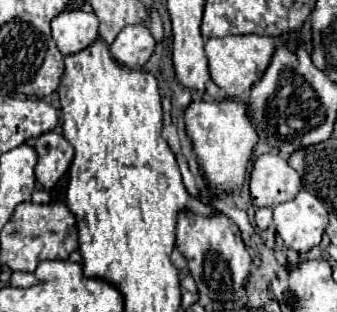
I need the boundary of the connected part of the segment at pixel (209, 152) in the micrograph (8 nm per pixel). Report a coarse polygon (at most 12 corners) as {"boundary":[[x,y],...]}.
{"boundary":[[197,101],[185,125],[213,195],[237,191],[257,143],[245,105]]}

